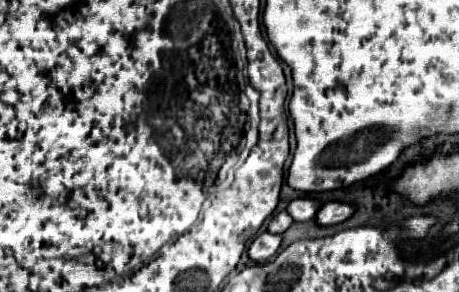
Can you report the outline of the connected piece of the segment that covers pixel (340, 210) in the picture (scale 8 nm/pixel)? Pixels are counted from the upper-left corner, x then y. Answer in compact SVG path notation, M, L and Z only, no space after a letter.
M328 202L328 204L324 204L324 206L318 210L318 214L316 214L316 224L318 224L318 226L340 224L340 222L344 222L352 212L354 212L354 208L352 208L350 204Z

